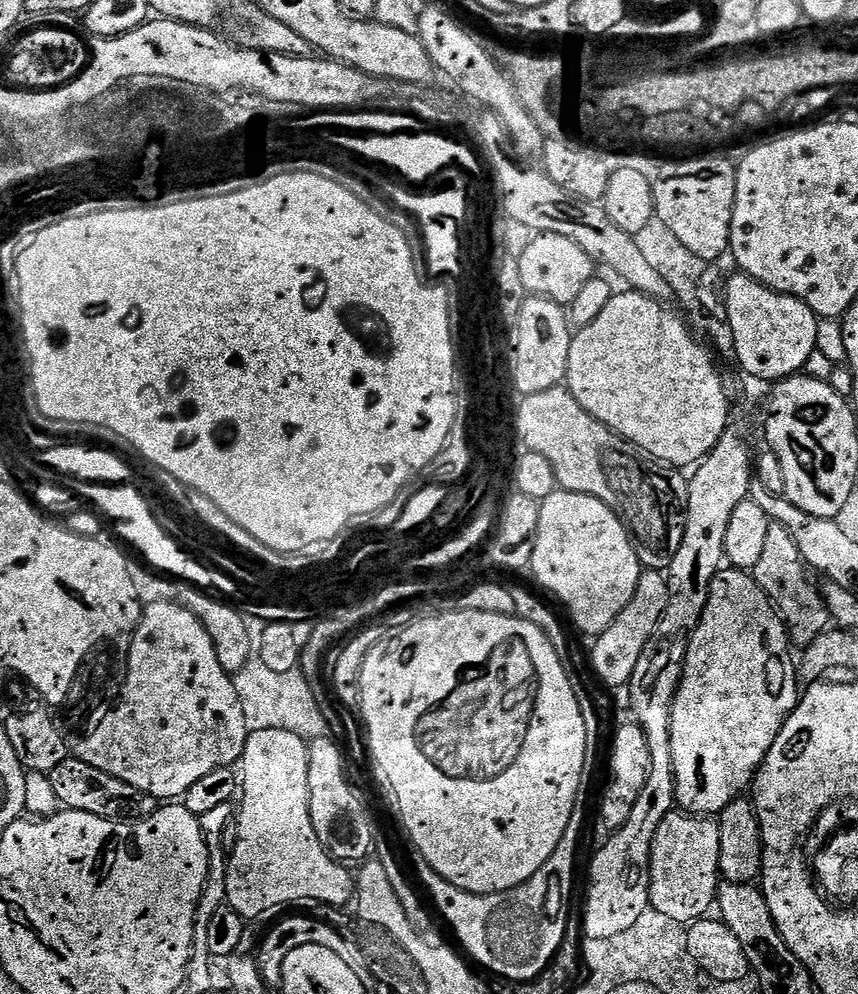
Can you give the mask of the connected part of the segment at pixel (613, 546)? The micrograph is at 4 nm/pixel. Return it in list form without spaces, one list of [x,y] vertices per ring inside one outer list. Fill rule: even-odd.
[[[557,490],[540,501],[538,534],[534,542],[530,572],[536,575],[537,582],[546,591],[553,592],[572,611],[573,622],[589,638],[601,636],[612,625],[614,618],[626,610],[630,598],[634,598],[641,571],[640,559],[624,523],[599,498],[581,492]]]

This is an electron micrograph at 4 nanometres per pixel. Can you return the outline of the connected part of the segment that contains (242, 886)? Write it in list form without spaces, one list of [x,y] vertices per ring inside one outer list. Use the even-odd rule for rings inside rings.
[[[258,730],[248,733],[248,741],[244,747],[242,765],[244,764],[244,776],[242,772],[242,795],[238,800],[238,846],[228,857],[228,873],[226,874],[226,901],[227,907],[234,909],[239,916],[251,918],[268,912],[271,908],[280,908],[283,904],[296,904],[299,900],[317,900],[320,904],[344,904],[353,899],[354,876],[347,872],[343,863],[337,862],[328,855],[328,851],[320,844],[318,834],[314,834],[314,822],[310,822],[310,766],[308,765],[308,744],[305,737],[294,734],[290,730]]]

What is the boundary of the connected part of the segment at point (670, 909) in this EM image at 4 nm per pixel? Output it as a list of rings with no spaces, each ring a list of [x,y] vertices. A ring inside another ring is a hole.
[[[683,810],[666,814],[654,834],[650,878],[650,908],[681,926],[691,926],[713,911],[722,883],[720,875],[719,823],[706,816],[693,816]]]

